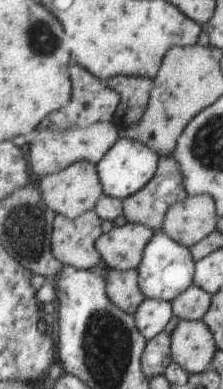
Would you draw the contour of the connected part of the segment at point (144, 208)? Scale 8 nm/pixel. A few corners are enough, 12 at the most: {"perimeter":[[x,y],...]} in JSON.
{"perimeter":[[174,158],[121,200],[127,223],[156,232],[167,207],[186,196]]}

